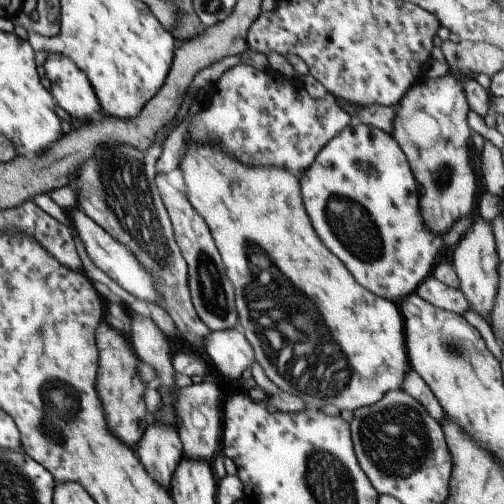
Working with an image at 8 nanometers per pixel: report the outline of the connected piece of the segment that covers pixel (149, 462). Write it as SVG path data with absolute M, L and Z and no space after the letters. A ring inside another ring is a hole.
M149 419L149 425L143 432L141 440L137 442L136 451L147 473L169 490L173 472L177 469L178 461L184 457L183 444L175 426L156 423L153 419Z

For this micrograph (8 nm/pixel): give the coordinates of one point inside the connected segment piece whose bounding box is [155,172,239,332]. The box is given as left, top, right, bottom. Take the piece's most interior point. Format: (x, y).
(213, 295)

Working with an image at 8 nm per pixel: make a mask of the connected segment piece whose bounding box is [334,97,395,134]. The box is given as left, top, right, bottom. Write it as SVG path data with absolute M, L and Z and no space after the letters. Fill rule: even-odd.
M338 97L334 100L351 116L352 122L360 122L391 134L391 126L395 117L393 107L379 104L369 104L361 107L360 105L347 103Z

